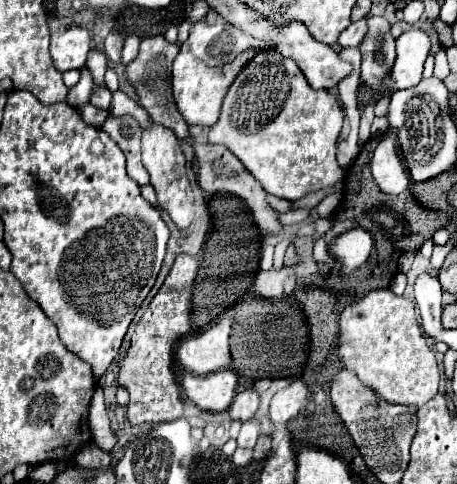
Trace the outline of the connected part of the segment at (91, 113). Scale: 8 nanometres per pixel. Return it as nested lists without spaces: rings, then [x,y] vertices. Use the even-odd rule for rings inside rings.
[[[83,104],[83,106],[75,106],[77,110],[79,110],[79,114],[85,118],[85,122],[89,122],[91,126],[99,126],[109,114],[105,112],[105,110],[101,110],[101,108],[97,108],[97,106],[93,106],[93,104]]]

